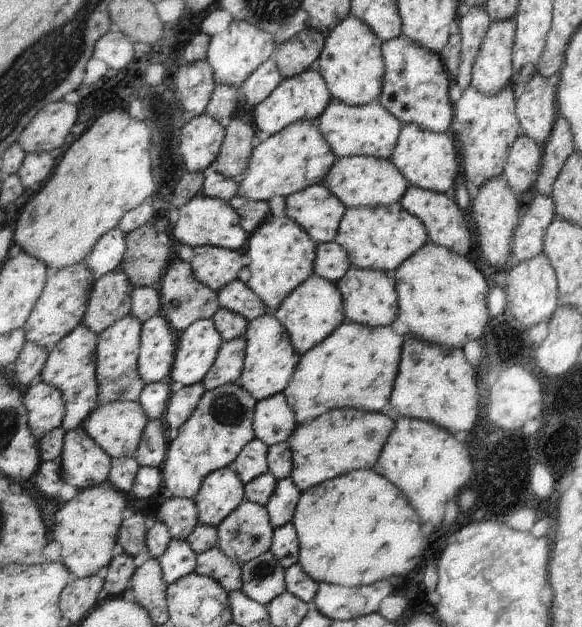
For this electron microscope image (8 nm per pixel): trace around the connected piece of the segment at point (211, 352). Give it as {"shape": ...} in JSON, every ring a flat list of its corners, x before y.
{"shape":[[203,319,193,323,182,333,171,381,181,382,185,387,201,383,216,363,224,341,224,337,221,336,220,330,216,327,216,322,213,319]]}

